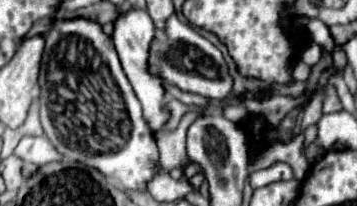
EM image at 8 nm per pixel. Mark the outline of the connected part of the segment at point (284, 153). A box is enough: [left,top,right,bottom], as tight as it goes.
[249,133,309,181]

